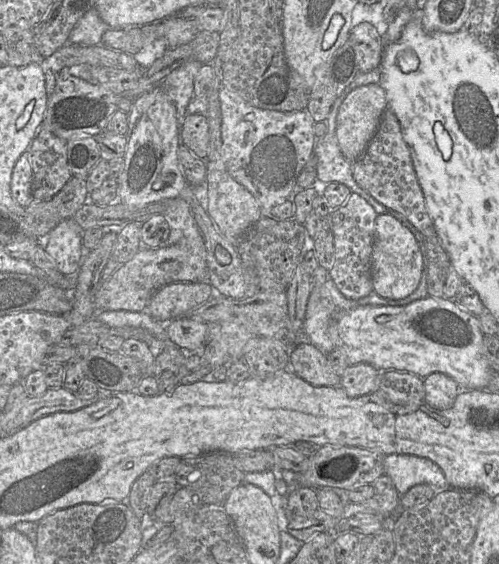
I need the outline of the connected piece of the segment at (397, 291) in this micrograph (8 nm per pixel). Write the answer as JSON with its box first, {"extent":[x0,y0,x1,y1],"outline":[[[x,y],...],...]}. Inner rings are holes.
{"extent":[372,213,422,300],"outline":[[[387,213],[378,214],[372,252],[373,292],[391,300],[406,298],[418,287],[421,274],[422,255],[414,235],[395,217]]]}

